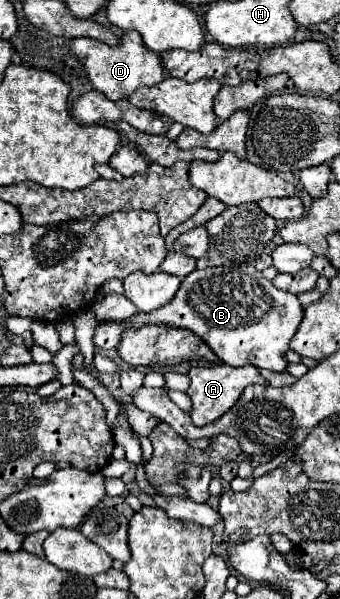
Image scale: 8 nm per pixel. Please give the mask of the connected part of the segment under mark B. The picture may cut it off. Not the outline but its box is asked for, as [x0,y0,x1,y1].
[93,266,303,372]

